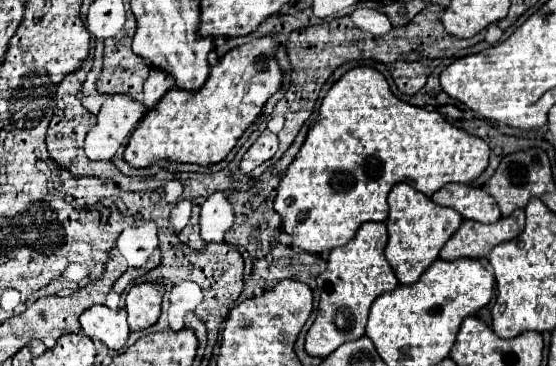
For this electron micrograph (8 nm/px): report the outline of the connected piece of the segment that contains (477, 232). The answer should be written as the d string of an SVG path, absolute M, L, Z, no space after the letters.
M517 209L517 217L501 217L493 225L483 225L477 221L463 219L461 227L453 233L453 237L443 245L439 257L453 261L457 257L485 257L495 245L517 237L525 227L525 211Z

